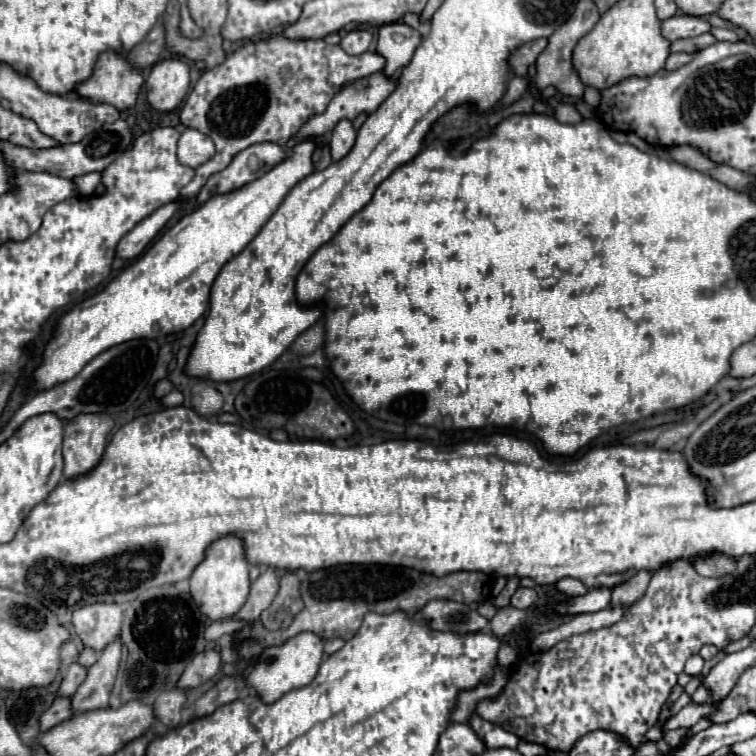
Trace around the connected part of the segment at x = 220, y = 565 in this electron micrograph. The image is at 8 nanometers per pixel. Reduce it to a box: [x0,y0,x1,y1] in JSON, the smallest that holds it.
[190,534,250,618]

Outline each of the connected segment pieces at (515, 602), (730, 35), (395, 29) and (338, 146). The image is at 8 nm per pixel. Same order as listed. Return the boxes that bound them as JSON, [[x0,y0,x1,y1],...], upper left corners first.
[[512,588,536,610],[710,28,742,42],[376,22,420,76],[330,120,356,162]]

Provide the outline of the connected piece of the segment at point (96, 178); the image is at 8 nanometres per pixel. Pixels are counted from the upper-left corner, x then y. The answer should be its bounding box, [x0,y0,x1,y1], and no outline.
[76,172,102,196]

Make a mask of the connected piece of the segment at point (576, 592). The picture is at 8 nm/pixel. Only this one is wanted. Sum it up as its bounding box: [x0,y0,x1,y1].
[556,577,588,597]

